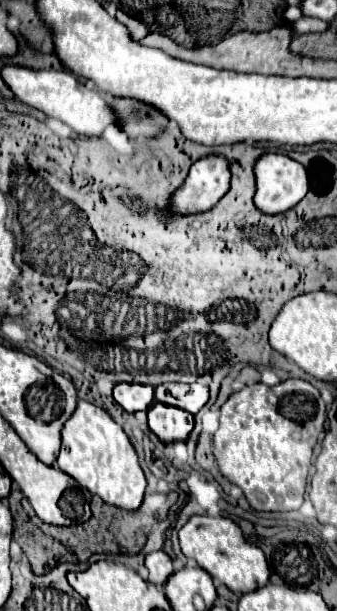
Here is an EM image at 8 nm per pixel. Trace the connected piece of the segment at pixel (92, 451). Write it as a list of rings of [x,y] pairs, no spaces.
[[[77,401],[77,409],[67,419],[61,435],[63,443],[57,457],[57,467],[63,473],[73,477],[93,495],[99,495],[107,505],[115,505],[127,511],[139,509],[147,481],[143,469],[139,467],[137,451],[121,425],[117,425],[105,409],[89,401]]]

